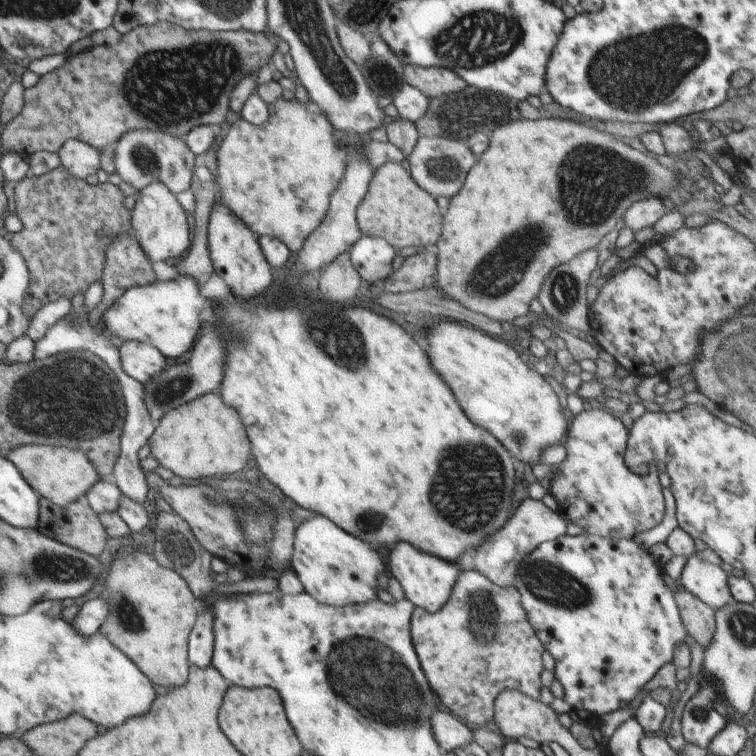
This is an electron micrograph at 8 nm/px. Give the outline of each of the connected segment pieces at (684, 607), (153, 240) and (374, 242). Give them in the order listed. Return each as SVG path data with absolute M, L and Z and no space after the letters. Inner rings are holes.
M684 590L685 592L677 592L675 594L676 604L679 608L679 615L683 620L687 630L687 636L690 642L695 642L704 650L712 642L712 637L715 631L715 610L704 604L697 596Z
M151 182L138 192L131 214L131 224L145 255L156 262L182 256L191 244L192 232L188 231L188 215L176 195L162 182Z
M363 235L348 251L354 268L368 283L376 284L393 273L392 262L398 250L385 238Z

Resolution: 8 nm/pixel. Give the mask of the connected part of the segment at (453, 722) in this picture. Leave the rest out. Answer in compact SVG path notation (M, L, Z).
M434 711L429 721L432 734L444 753L474 741L472 727L451 712Z

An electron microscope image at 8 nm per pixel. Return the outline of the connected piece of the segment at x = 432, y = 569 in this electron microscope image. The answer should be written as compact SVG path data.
M399 542L390 552L388 558L388 574L393 575L400 582L405 598L415 607L424 608L425 611L435 613L449 600L460 571L456 562L441 559L429 552L419 551L412 544Z

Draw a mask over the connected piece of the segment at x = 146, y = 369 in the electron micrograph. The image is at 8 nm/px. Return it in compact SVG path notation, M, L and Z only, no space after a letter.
M137 340L125 341L118 348L125 373L144 384L166 365L166 357L151 344Z

